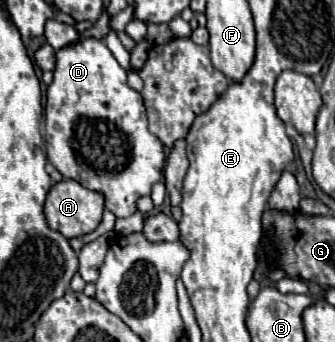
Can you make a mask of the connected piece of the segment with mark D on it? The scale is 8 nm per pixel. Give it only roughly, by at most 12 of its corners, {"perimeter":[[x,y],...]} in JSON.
{"perimeter":[[102,40],[56,52],[44,144],[116,218],[164,146]]}

